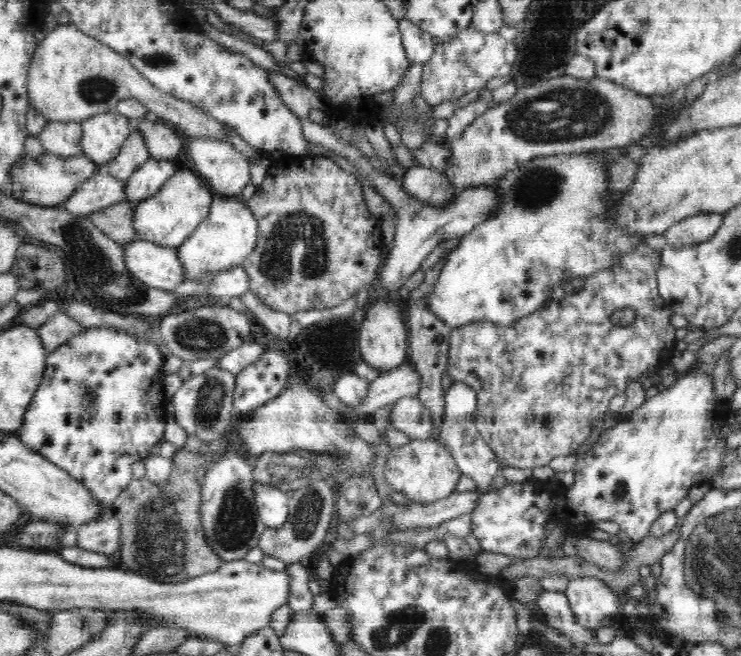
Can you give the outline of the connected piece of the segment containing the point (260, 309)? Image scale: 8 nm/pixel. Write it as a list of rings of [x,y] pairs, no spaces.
[[[252,291],[245,292],[240,298],[247,310],[254,316],[254,321],[262,323],[276,338],[290,342],[288,328],[292,320],[291,315],[264,305]]]

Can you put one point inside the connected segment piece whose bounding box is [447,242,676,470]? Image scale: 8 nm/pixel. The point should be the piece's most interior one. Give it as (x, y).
(539, 381)

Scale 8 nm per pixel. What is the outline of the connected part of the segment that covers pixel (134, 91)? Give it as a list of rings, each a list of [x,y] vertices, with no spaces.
[[[72,24],[56,26],[37,43],[34,54],[31,56],[29,69],[27,70],[28,99],[29,106],[38,111],[49,121],[76,121],[80,122],[86,118],[93,117],[94,114],[105,113],[106,111],[116,112],[116,103],[122,99],[136,99],[144,103],[147,110],[155,112],[158,120],[166,121],[174,126],[178,132],[184,136],[198,138],[217,138],[228,142],[228,130],[230,129],[224,123],[210,116],[208,111],[200,109],[194,103],[180,100],[170,94],[153,86],[145,77],[142,77],[140,71],[124,55],[112,50],[109,46],[84,34],[84,32],[75,28]]]

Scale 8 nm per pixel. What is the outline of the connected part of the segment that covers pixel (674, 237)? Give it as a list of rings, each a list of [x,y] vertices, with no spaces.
[[[700,213],[680,222],[675,222],[666,230],[664,236],[668,246],[681,249],[685,246],[696,246],[714,237],[723,222],[722,213]]]

